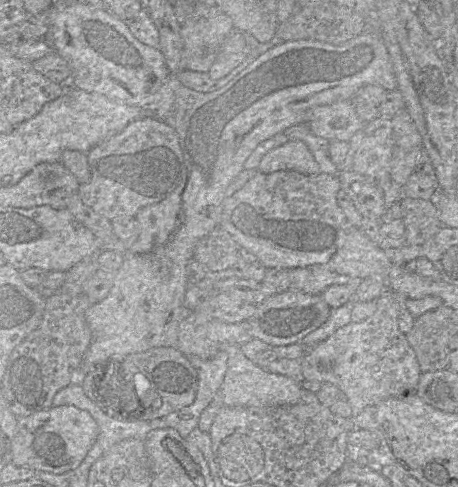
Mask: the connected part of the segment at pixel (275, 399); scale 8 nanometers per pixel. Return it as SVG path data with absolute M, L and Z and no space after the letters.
M240 345L226 347L227 371L220 388L220 401L229 407L276 407L294 405L301 401L302 385L290 377L275 374L254 364L245 356Z

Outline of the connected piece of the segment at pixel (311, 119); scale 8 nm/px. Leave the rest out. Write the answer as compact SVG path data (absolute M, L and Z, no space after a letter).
M351 99L316 106L305 114L311 132L330 142L356 140L364 122L358 117Z

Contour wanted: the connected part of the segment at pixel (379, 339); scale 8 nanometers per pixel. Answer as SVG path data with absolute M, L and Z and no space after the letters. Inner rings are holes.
M392 292L382 294L376 299L373 315L359 323L351 322L326 340L307 348L301 359L304 381L330 383L338 387L347 397L352 417L365 407L376 406L388 398L416 394L422 372L407 336L398 325L404 299Z

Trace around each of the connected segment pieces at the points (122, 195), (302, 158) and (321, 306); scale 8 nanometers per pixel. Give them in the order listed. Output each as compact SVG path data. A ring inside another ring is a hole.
M154 117L132 121L121 132L96 145L87 153L90 180L80 184L77 195L81 201L111 222L116 218L136 217L144 207L167 198L184 176L183 152L174 127Z
M289 140L268 152L260 161L259 173L296 171L304 175L320 173L320 167L307 145L300 140Z
M288 290L283 293L271 295L257 305L255 313L248 323L252 335L267 344L284 346L301 343L303 338L318 329L326 322L331 308L321 294L306 294L300 291Z

